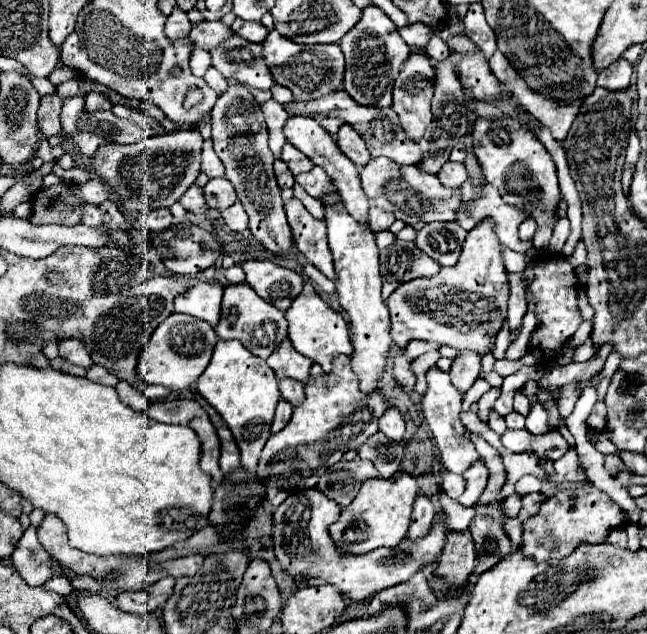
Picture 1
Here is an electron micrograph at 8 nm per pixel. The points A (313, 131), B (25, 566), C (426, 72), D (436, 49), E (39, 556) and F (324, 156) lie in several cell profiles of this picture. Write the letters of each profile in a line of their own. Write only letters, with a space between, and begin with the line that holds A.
A F
B E
C
D

